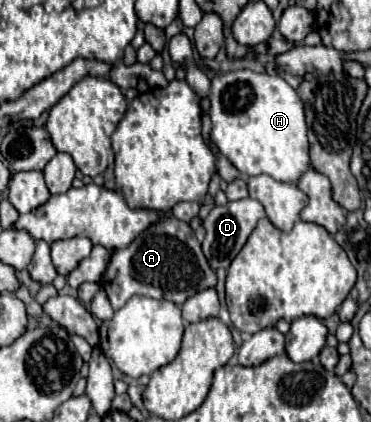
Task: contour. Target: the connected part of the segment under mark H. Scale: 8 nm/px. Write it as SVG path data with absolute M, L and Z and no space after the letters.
M250 69L242 71L230 71L220 73L212 79L210 85L210 121L212 131L210 139L218 145L222 155L230 159L230 163L242 173L242 175L260 175L266 173L276 181L284 183L296 183L304 171L310 169L310 157L308 157L308 137L306 137L306 119L304 119L304 105L298 93L284 81L280 75L268 75L268 73L254 73Z

